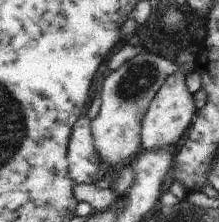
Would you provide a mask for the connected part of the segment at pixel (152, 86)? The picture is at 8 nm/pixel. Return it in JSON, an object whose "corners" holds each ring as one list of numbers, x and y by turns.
{"corners":[[142,51,110,73,102,83,98,115,91,120,93,144,99,160,109,167,132,165,142,151,141,123,150,102,170,74,178,71,178,64,160,54]]}

